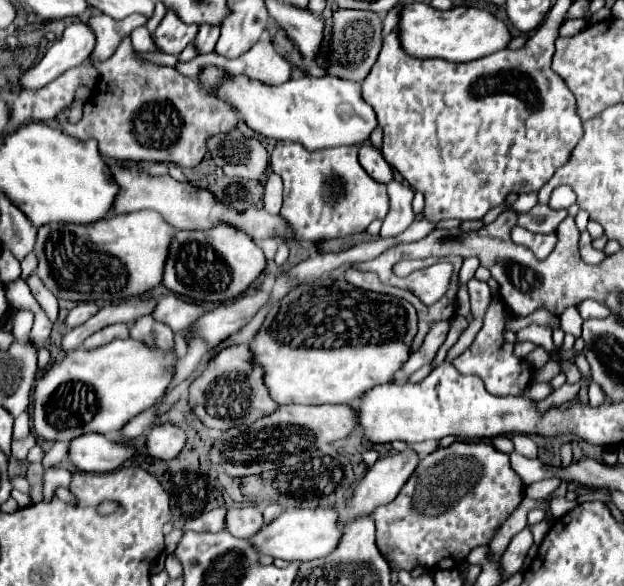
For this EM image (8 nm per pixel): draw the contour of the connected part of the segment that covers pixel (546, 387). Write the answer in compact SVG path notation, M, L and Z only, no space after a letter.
M531 383L530 387L528 387L522 395L524 395L524 397L530 397L530 399L534 399L534 401L542 401L542 399L546 399L552 391L554 391L554 389L550 387L550 383Z

